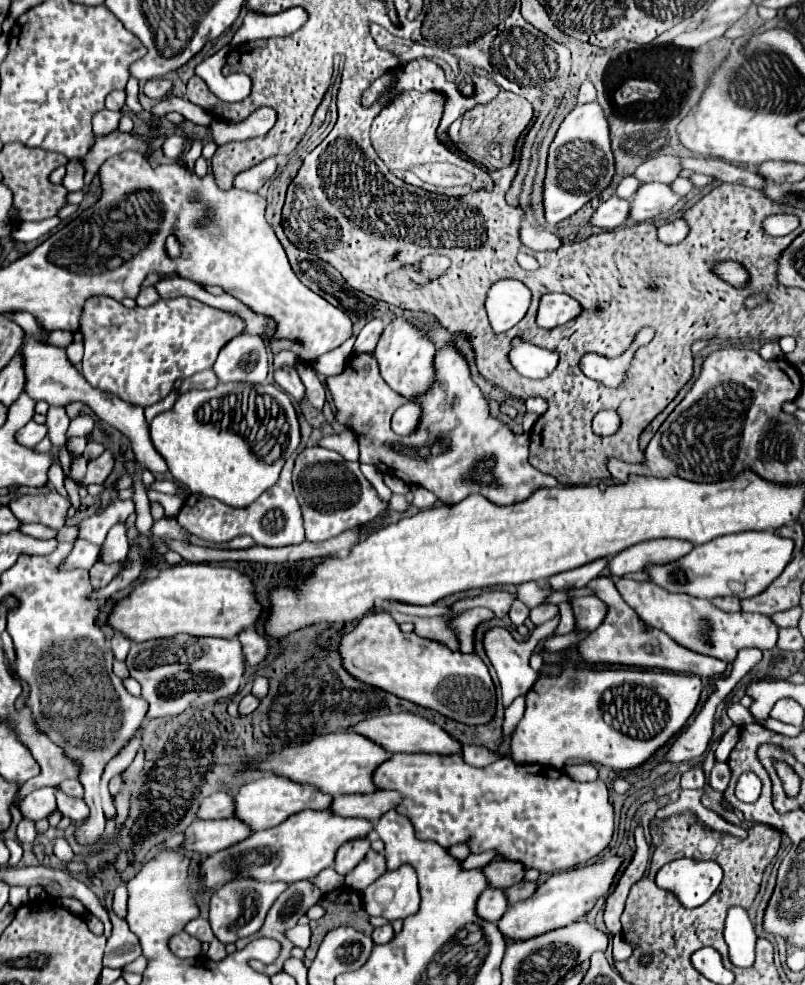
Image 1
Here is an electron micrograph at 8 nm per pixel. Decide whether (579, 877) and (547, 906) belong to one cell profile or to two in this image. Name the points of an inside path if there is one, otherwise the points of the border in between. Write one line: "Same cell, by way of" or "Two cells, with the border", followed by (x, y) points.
Same cell, by way of (564, 894)

